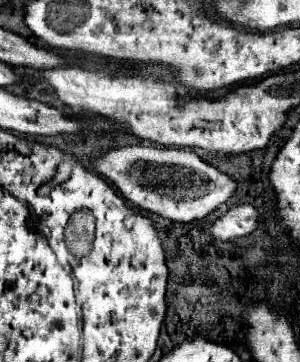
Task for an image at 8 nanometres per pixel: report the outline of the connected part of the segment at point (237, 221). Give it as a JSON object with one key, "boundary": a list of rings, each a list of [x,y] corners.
{"boundary":[[[236,205],[226,215],[210,225],[212,239],[230,241],[236,237],[250,235],[256,229],[256,211],[252,205]]]}

